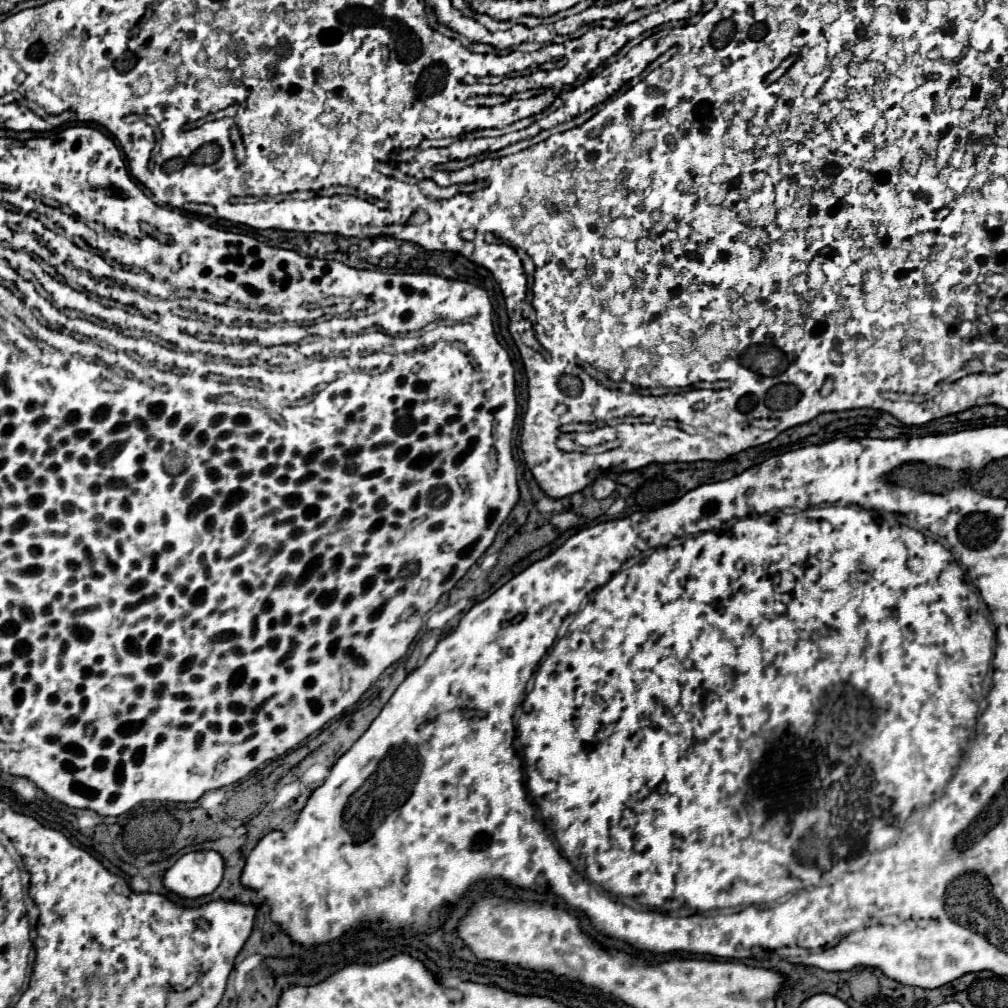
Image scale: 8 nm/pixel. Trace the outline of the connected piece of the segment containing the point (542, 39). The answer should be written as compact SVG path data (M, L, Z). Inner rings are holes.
M556 24L539 25L535 28L528 28L528 30L530 30L530 42L534 41L541 44L551 42L551 40L556 36L553 32L555 25Z

